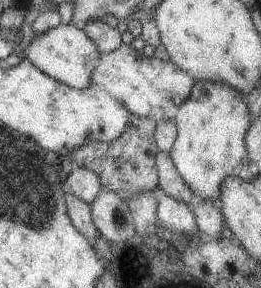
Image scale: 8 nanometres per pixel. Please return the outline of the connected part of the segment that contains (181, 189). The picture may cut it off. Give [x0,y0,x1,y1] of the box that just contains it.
[156,151,195,204]

